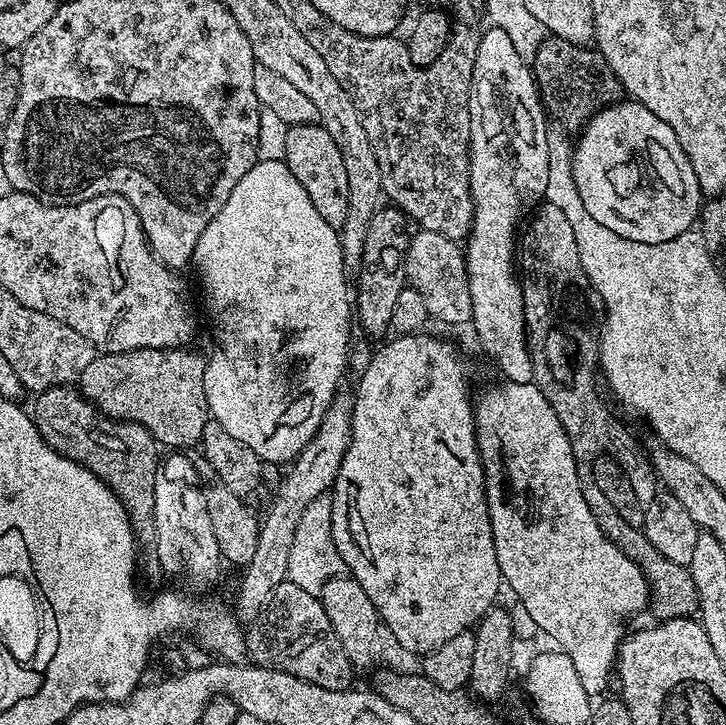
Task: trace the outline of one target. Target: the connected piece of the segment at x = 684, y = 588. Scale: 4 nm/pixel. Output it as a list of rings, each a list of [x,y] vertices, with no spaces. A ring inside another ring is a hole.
[[[613,508],[612,516],[608,516],[608,512],[596,512],[594,522],[598,522],[598,526],[604,524],[602,534],[606,534],[606,538],[618,545],[622,554],[626,554],[626,558],[630,558],[642,570],[642,574],[648,580],[650,608],[651,611],[657,612],[657,617],[672,620],[675,616],[691,617],[697,611],[700,599],[691,572],[685,565],[670,562],[670,558],[658,554],[650,538],[644,536],[643,528],[630,526],[630,522],[626,522],[626,518],[622,518],[622,514],[618,514],[618,510]],[[632,540],[638,540],[637,544]]]

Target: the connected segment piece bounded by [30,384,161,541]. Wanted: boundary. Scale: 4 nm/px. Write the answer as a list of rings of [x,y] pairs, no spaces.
[[[53,384],[35,393],[30,415],[38,434],[61,456],[85,464],[94,475],[116,491],[141,541],[151,541],[154,530],[154,482],[158,479],[160,456],[156,439],[146,426],[128,420],[110,420],[100,415],[79,387]]]

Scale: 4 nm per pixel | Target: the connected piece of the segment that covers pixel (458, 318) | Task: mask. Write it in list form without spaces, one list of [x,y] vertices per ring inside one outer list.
[[[423,230],[417,233],[417,236],[413,235],[409,239],[408,248],[404,252],[407,287],[422,294],[422,302],[426,302],[426,310],[433,321],[467,325],[472,319],[472,299],[461,245],[442,234]]]

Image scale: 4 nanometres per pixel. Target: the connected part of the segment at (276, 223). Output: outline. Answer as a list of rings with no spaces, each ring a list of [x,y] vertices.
[[[257,159],[256,164],[246,174],[242,174],[242,182],[234,186],[230,198],[226,198],[226,206],[214,214],[210,226],[202,230],[202,238],[198,238],[198,246],[194,246],[191,267],[196,268],[200,275],[200,288],[204,291],[204,304],[212,315],[212,328],[216,331],[216,345],[212,348],[212,357],[207,357],[204,366],[204,385],[206,386],[206,402],[211,419],[226,430],[238,442],[250,446],[254,454],[265,465],[291,462],[300,455],[310,438],[318,430],[330,402],[338,395],[336,388],[340,384],[340,375],[348,364],[348,343],[351,342],[352,328],[354,324],[354,304],[350,299],[350,280],[347,280],[344,259],[342,258],[342,246],[340,234],[337,229],[325,222],[318,210],[314,210],[314,202],[310,202],[310,194],[302,190],[302,185],[294,174],[290,174],[288,165],[283,160]]]

